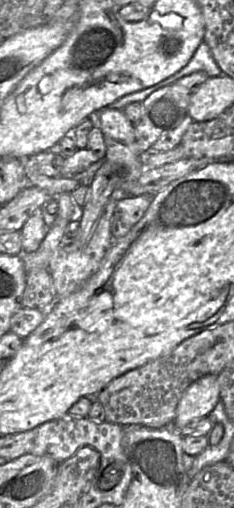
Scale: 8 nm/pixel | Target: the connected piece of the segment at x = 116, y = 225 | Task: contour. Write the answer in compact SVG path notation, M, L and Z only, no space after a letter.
M155 195L126 196L118 200L111 219L114 241L124 237L144 216Z

